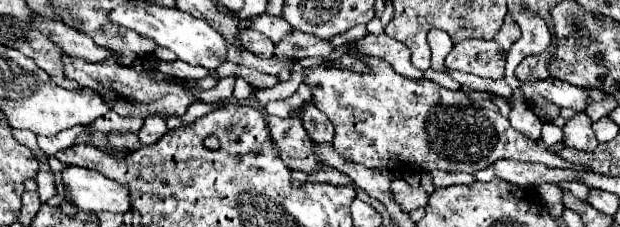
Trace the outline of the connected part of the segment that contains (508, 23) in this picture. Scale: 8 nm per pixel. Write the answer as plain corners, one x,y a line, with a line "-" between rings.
506,16
500,32
494,40
466,40
456,44
446,56
446,66
450,70
468,72
480,78
504,78
504,62
510,46
520,38
520,28

